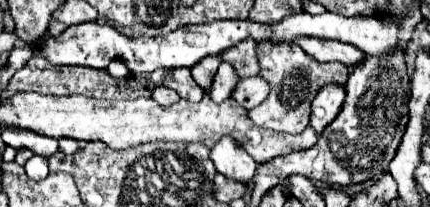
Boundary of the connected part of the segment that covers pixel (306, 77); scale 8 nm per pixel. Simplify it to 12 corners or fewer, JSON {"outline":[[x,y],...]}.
{"outline":[[258,41],[270,93],[248,115],[298,135],[318,89],[348,67],[318,63],[298,45]]}

